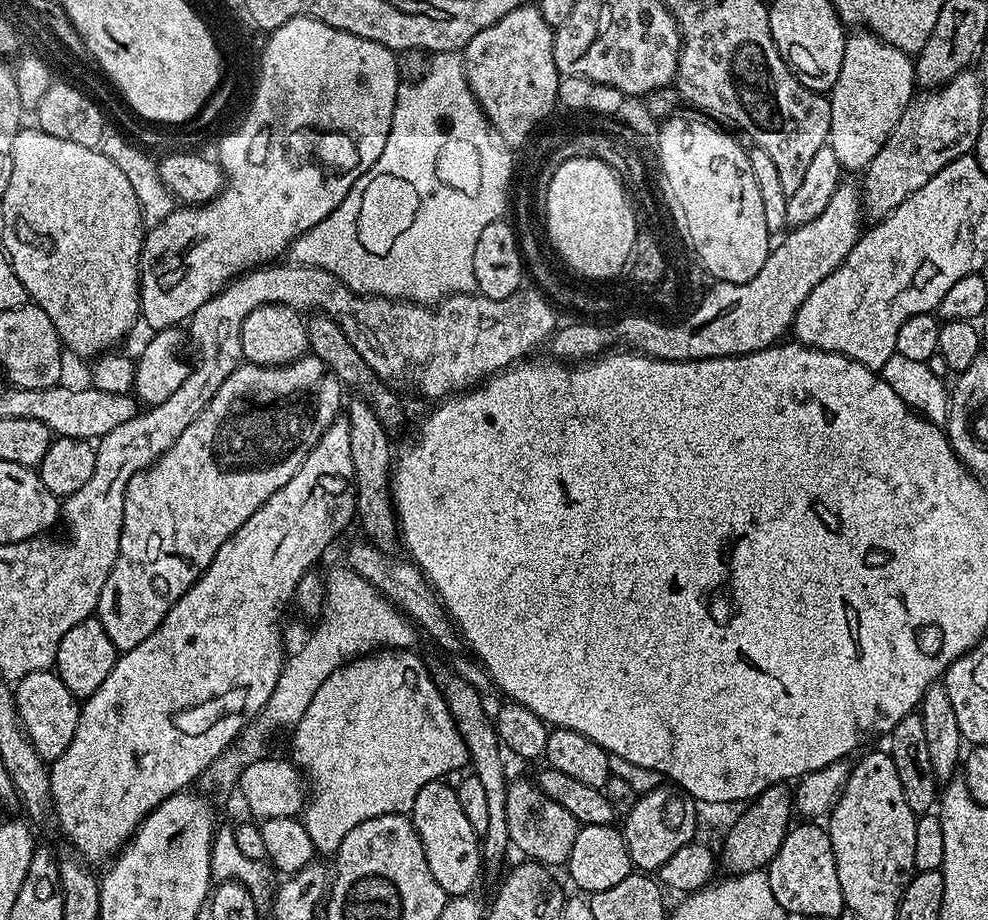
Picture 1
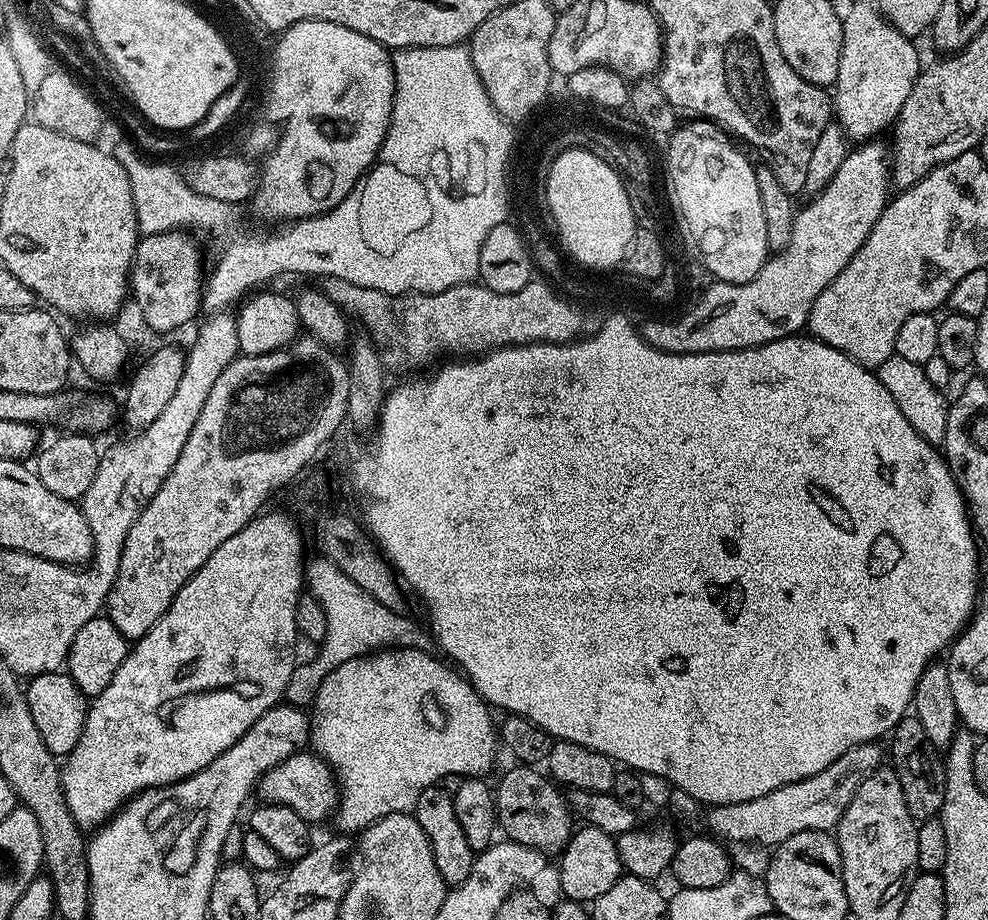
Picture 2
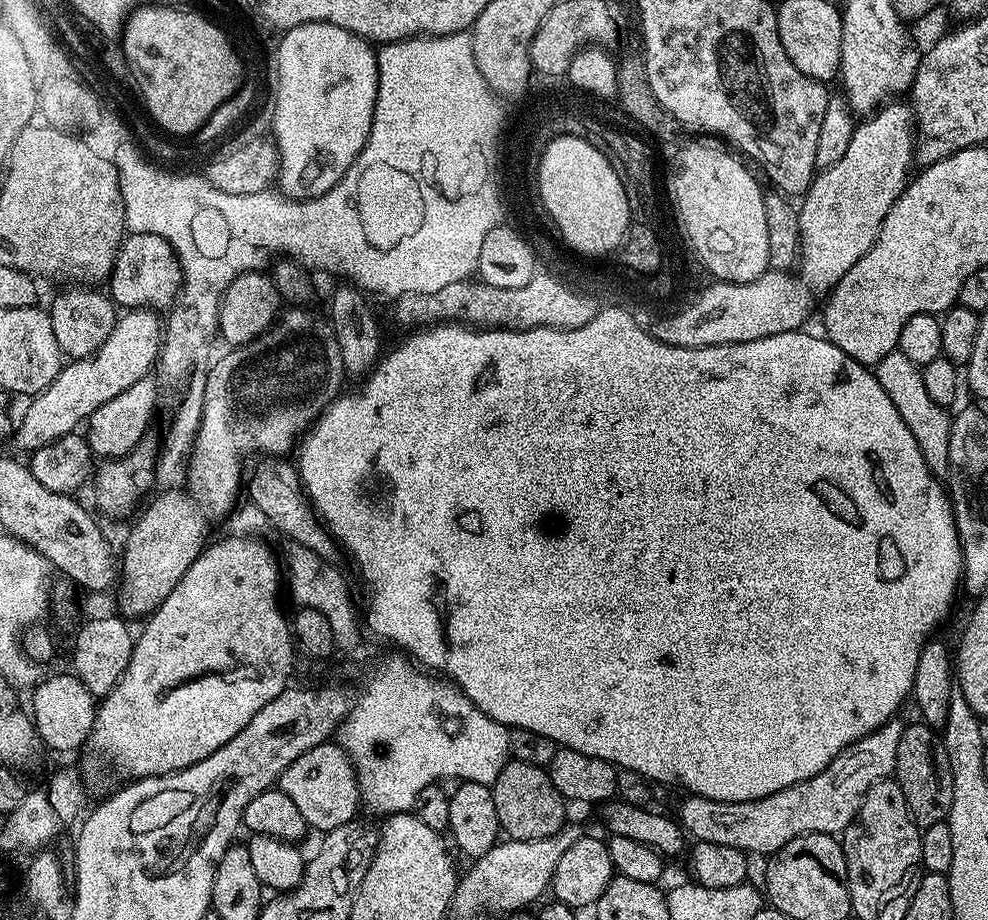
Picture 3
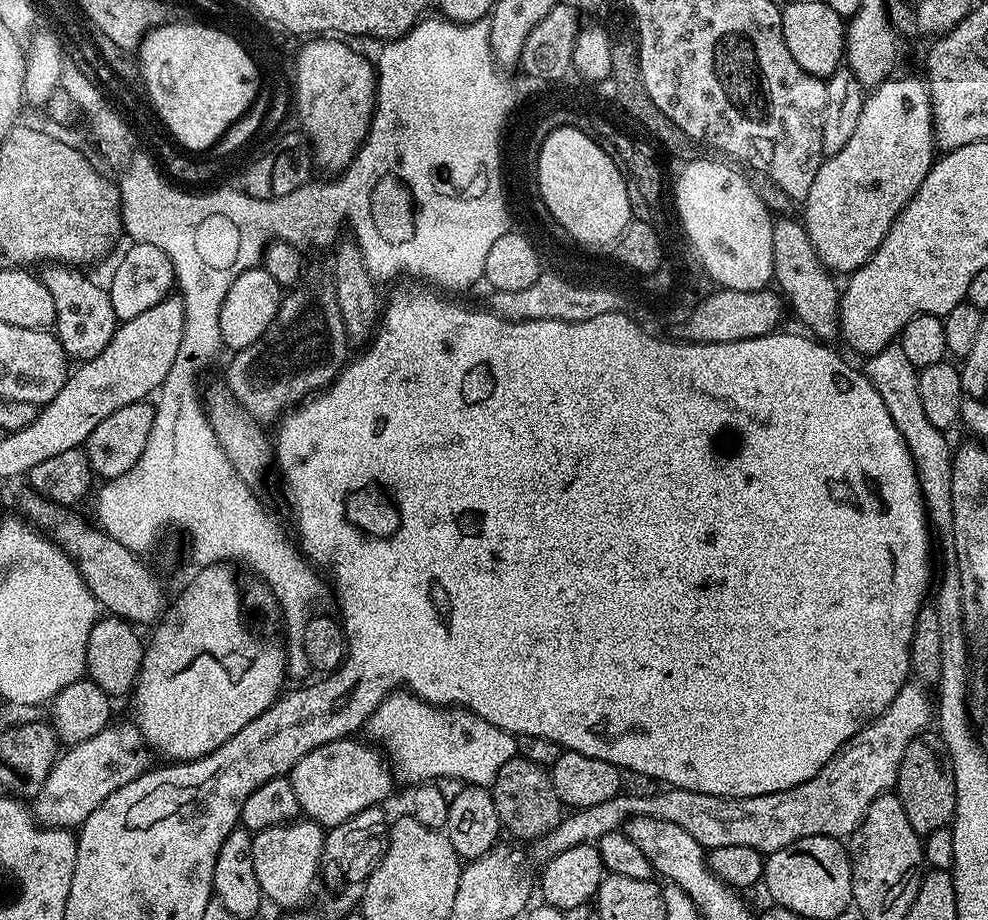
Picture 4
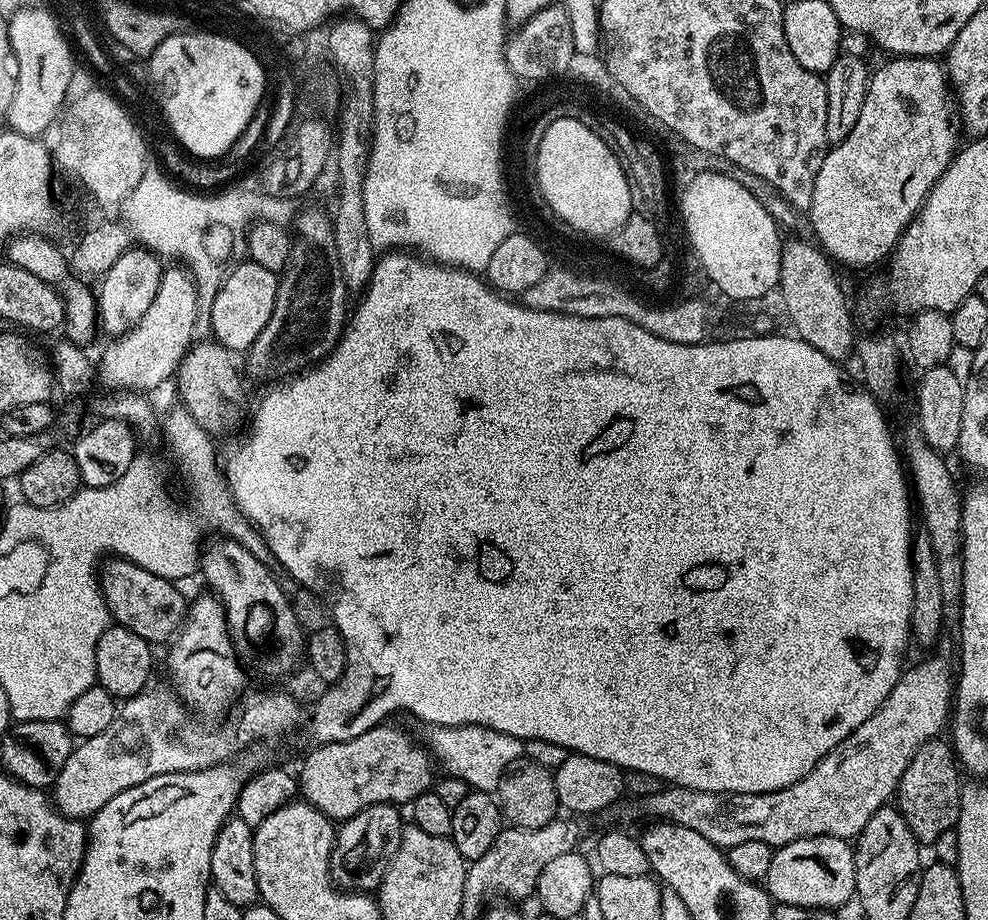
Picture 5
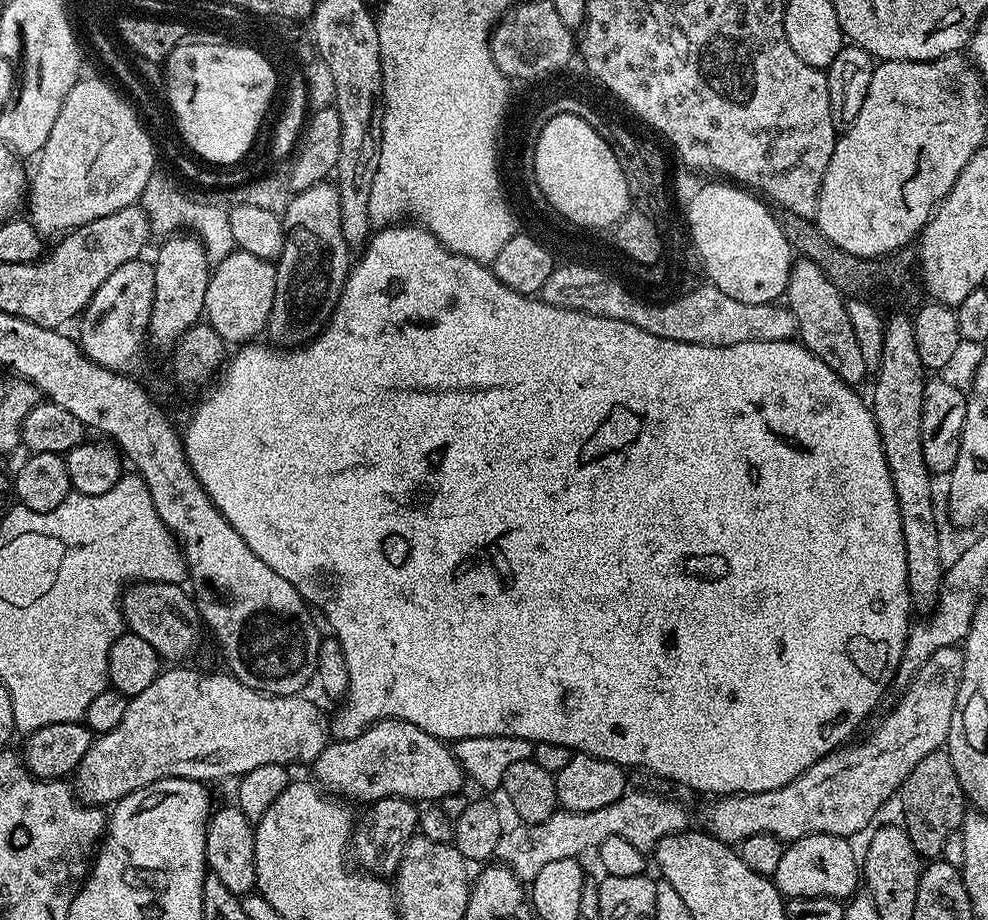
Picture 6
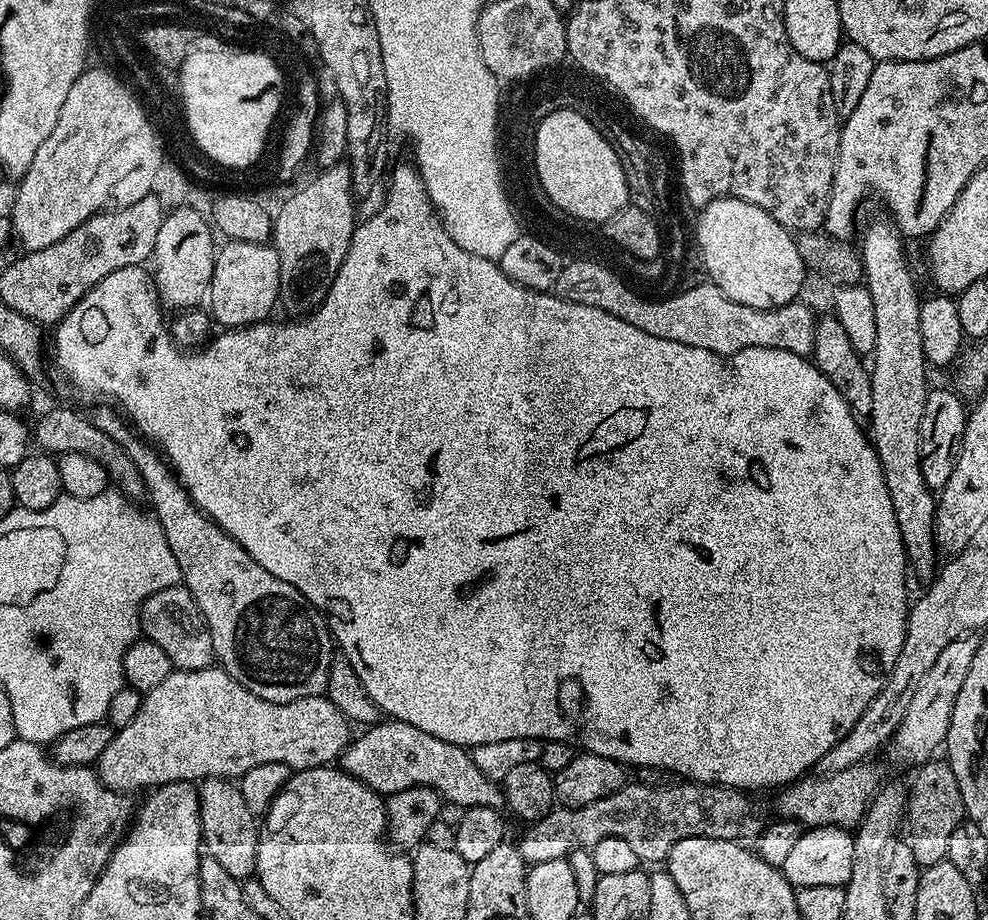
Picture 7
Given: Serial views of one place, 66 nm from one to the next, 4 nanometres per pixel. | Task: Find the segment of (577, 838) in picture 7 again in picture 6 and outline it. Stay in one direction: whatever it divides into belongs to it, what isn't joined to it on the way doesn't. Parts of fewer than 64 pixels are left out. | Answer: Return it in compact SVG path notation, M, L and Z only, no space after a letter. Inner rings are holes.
M625 791L618 802L602 806L593 812L569 812L557 810L546 822L537 824L517 823L517 828L501 831L496 847L495 859L512 871L522 882L530 882L549 862L561 858L580 858L583 852L599 849L606 838L626 838L644 853L651 853L670 834L689 831L688 812L676 800L654 792Z

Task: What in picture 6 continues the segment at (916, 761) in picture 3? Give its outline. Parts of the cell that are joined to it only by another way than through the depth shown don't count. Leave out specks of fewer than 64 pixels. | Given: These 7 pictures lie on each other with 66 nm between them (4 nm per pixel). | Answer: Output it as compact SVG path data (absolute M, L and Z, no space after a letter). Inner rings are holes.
M947 751L926 754L904 780L898 793L900 808L904 811L902 827L907 832L914 850L922 858L936 858L943 853L946 838L961 831L966 815L966 797L954 774L954 762L950 762Z

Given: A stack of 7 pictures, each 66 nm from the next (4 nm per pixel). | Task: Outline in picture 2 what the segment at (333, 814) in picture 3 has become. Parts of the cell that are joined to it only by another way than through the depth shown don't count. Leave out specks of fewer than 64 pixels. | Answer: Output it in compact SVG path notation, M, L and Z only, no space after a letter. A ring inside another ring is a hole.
M301 750L274 766L260 779L258 796L261 801L270 804L290 806L298 818L316 826L319 820L333 815L338 807L338 785L332 768L312 750Z

